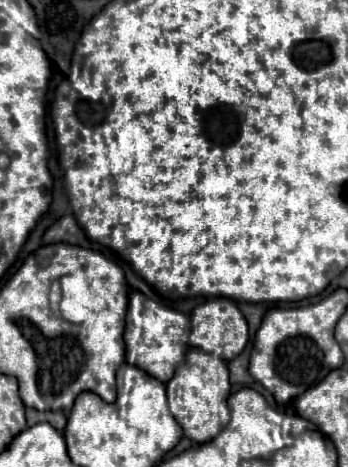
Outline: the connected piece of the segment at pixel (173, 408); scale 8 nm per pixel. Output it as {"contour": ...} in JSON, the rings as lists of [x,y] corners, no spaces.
{"contour":[[[194,348],[186,354],[186,360],[182,362],[182,366],[178,366],[174,378],[164,386],[166,386],[168,410],[184,428],[186,438],[204,444],[210,442],[214,436],[218,436],[220,430],[228,424],[230,412],[226,400],[230,396],[230,380],[228,380],[228,366],[222,358]]]}

